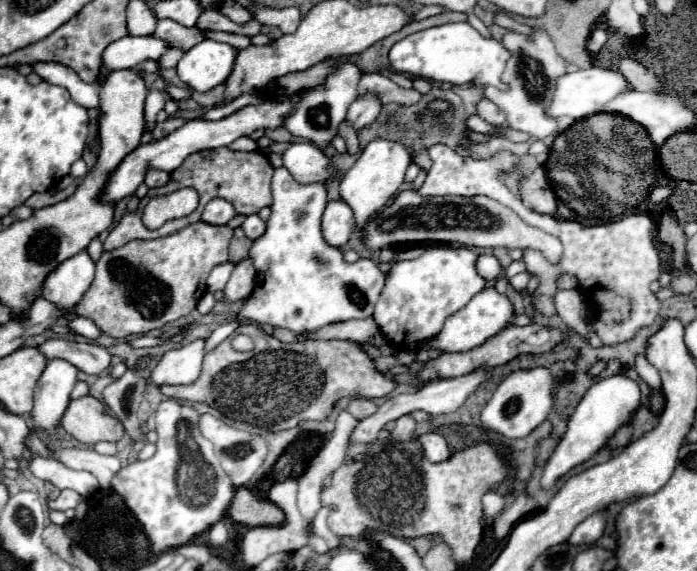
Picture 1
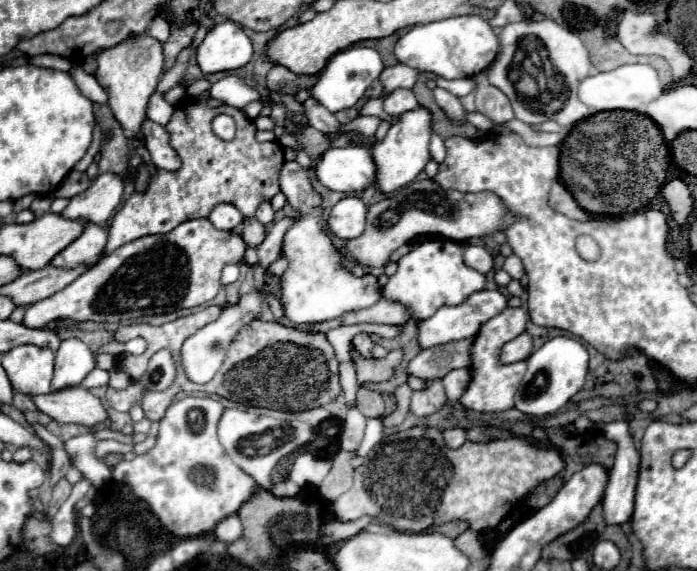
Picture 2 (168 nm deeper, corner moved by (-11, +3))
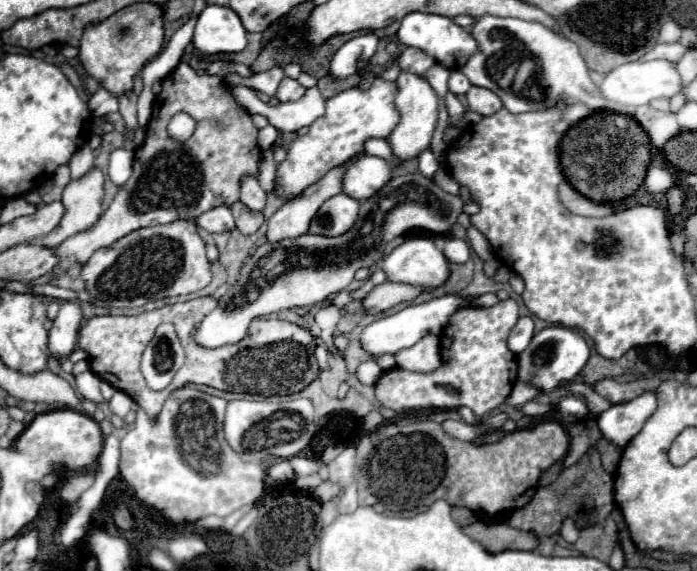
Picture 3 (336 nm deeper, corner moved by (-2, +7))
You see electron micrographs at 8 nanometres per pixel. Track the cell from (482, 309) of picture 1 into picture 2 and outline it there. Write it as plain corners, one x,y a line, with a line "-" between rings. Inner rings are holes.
500,289
474,293
462,305
458,305
458,307
440,307
430,319
420,321
420,325
418,325
418,329
420,329
418,331
418,343
422,345
422,349
428,349
428,347
450,343
450,341
460,341
460,339
466,339
466,337
476,337
480,333
482,325
486,321
490,321
492,317
500,315
506,307
508,307
508,297

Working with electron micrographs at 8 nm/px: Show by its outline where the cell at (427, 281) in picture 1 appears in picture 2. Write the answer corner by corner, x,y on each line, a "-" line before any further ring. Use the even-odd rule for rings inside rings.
424,241
414,245
408,255
398,261
398,271
388,279
382,295
394,303
406,307
412,319
422,321
432,317
444,305
462,305
472,293
478,293
486,285
486,275
464,263
464,247
456,241

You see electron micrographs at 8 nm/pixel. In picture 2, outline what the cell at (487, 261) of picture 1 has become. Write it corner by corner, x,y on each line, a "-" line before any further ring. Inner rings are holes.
466,245
464,261
468,267
472,267
480,273
494,271
494,257
482,245

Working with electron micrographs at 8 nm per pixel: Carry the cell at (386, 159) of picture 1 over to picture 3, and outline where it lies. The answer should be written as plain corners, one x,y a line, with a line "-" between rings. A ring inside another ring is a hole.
401,71
399,77
397,77
397,83
399,83
399,95
395,99
395,105
401,113
401,121
393,129
391,137
387,137
387,143
391,145
393,153
401,161
407,161
411,157
421,155
421,151
431,145
431,137
437,129
437,119
439,119
439,95
429,85
425,75
417,75
417,73
411,73
411,71

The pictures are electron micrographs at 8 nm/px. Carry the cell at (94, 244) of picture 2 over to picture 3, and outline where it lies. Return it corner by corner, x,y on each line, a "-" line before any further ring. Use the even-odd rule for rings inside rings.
97,167
87,171
83,177
69,181
61,197
65,215
51,233
39,237
39,241
33,243
59,247
67,237
83,229
89,229
103,211
101,209
103,197
105,197
105,177

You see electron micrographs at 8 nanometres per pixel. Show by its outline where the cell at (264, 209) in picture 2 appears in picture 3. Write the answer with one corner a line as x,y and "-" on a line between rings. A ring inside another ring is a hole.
243,175
241,189
239,189
239,201
243,205
247,205
251,211
263,211
263,207
265,207
263,197
267,197
267,193
261,189
257,177

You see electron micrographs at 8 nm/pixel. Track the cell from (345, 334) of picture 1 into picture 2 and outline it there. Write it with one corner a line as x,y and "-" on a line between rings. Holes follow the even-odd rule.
380,299
376,305
352,313
344,313
340,317
342,325
360,325
360,323
388,323
388,325
400,325
406,323
410,317
406,309
400,303
392,303
388,299

